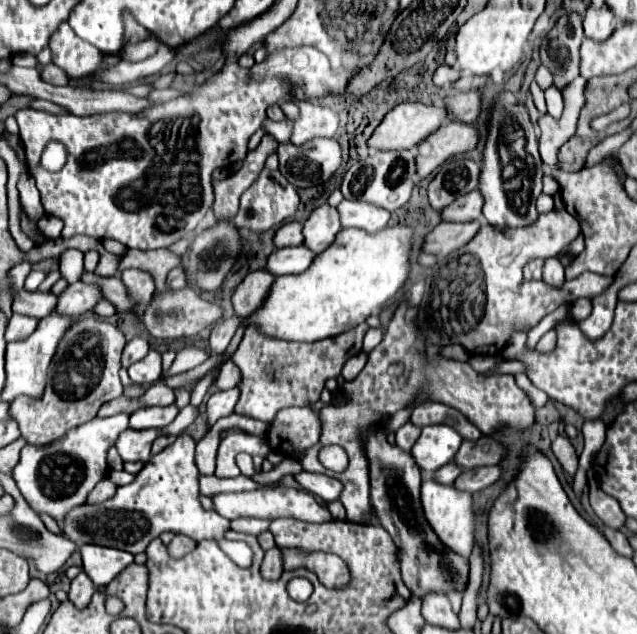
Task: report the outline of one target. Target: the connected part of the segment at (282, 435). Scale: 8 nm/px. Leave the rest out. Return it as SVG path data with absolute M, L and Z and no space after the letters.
M283 409L269 429L269 445L275 453L291 457L293 453L313 447L321 437L319 415L311 409Z

